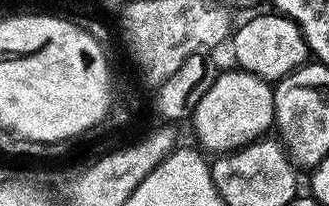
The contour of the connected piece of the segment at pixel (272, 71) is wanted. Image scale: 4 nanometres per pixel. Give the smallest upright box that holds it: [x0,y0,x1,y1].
[231,16,311,82]

